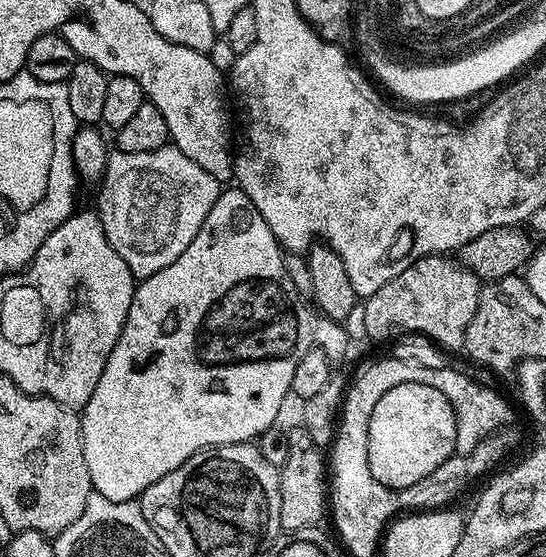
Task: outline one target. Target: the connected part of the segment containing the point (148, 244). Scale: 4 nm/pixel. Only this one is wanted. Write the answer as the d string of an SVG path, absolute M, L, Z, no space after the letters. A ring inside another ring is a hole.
M172 144L155 152L114 149L105 162L99 185L97 218L111 248L127 260L137 280L159 272L159 268L167 268L171 260L183 256L183 248L195 240L195 232L203 228L207 212L211 212L223 189L218 179L203 172L195 160Z

